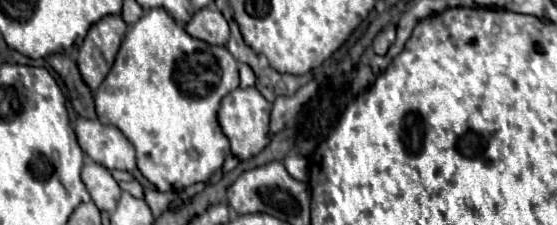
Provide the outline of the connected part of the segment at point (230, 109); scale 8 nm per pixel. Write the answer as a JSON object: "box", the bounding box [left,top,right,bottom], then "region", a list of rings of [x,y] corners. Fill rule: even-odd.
{"box":[217,88,271,160],"region":[[[237,88],[229,92],[221,100],[221,108],[217,114],[217,122],[223,128],[223,134],[231,142],[231,154],[239,160],[249,160],[265,150],[271,142],[269,136],[269,118],[271,118],[271,104],[259,94],[257,88]]]}

